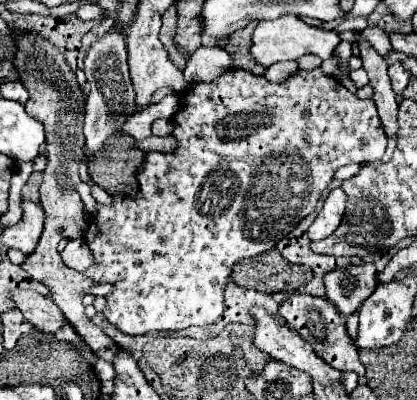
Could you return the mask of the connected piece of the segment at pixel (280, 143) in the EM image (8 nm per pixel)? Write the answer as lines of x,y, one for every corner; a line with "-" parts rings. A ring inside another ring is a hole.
314,68
308,72
298,70
296,74
292,74
288,80
284,80
280,84
268,82
264,76
254,76
248,70
228,70
214,82
196,82
184,92
178,112
172,118
172,124
174,124
172,136
178,142
176,148
170,154
148,152
142,168
136,172
140,192
136,192
136,196
116,194
116,196
112,196
114,202
110,206
98,204
96,210
92,212
94,222
88,224
88,230
84,234
84,240
94,256
94,262
84,272
84,276
94,282
108,282
114,286
114,290
110,294
106,294
106,308
102,314
110,324
114,324
122,334
128,334
128,336
140,336
140,334
158,332
158,330
174,332
174,330
182,330
188,326
212,324
224,310
222,308
224,306
222,292
230,278
232,264
236,264
238,260
254,258
258,254
272,250
278,244
278,240
288,236
298,226
300,220
304,220
310,212
316,210
316,204
318,204
322,192
328,188
328,184
332,182
338,168
352,164
352,162
356,162
356,164
378,162
384,156
386,140
388,140
384,134
384,128
382,128
382,122
378,118
374,100
360,100
356,94
348,92
332,76
326,76
320,68

